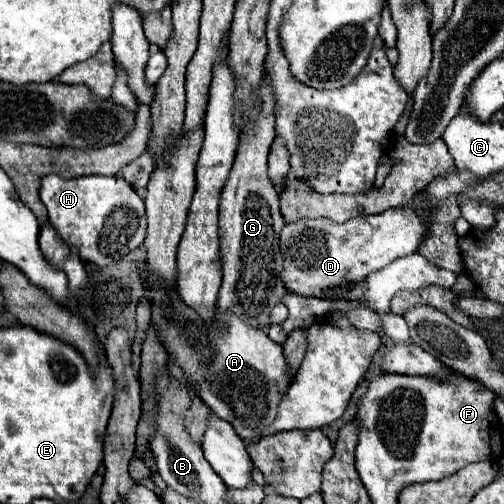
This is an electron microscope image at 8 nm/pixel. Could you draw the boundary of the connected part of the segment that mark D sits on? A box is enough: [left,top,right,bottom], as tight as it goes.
[280,205,424,299]

